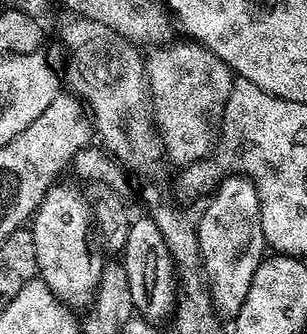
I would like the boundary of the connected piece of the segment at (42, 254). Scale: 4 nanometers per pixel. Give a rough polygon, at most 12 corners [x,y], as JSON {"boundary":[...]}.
{"boundary":[[54,182],[31,217],[40,279],[71,306],[100,272],[93,210]]}

